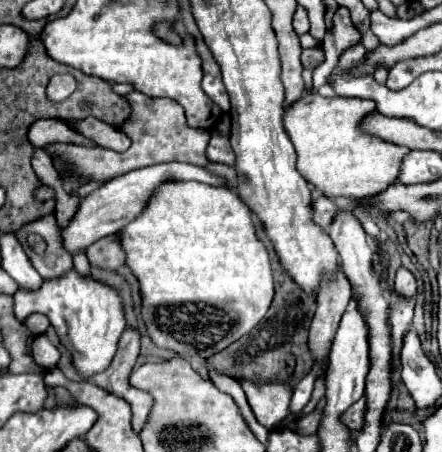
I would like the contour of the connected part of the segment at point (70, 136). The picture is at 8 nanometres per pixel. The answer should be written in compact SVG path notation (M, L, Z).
M36 120L36 124L30 124L28 128L28 140L32 146L36 148L44 148L50 142L74 142L74 144L86 144L86 146L94 146L90 140L86 140L84 136L80 136L78 132L74 132L70 126L66 126L60 120Z

